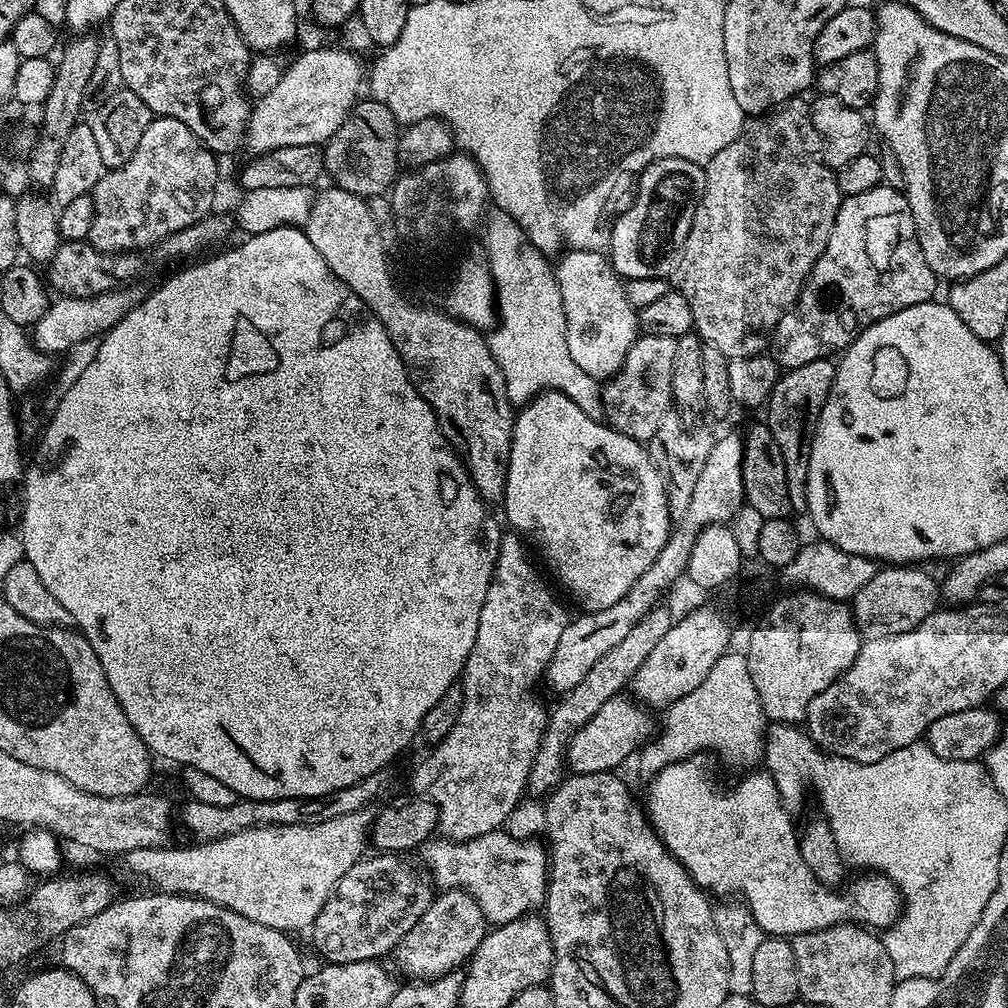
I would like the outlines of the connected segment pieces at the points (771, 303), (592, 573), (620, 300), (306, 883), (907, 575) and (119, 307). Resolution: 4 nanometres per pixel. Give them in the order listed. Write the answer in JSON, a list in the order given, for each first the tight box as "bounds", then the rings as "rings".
[{"bounds":[670,98,842,360],"rings":[[[804,98],[788,100],[770,112],[756,114],[745,119],[744,129],[738,134],[738,138],[734,138],[730,146],[722,146],[722,150],[718,150],[718,154],[710,158],[710,162],[704,168],[704,173],[706,174],[704,196],[694,210],[690,230],[683,244],[680,245],[679,253],[674,261],[674,271],[670,276],[670,284],[675,291],[682,294],[682,298],[686,298],[686,302],[690,305],[690,314],[694,314],[692,327],[704,344],[718,346],[718,350],[722,350],[722,354],[726,354],[729,360],[758,356],[769,347],[773,328],[778,326],[780,319],[792,309],[792,305],[800,297],[800,292],[809,274],[812,273],[812,267],[818,262],[822,250],[826,250],[826,242],[830,242],[830,230],[834,230],[836,215],[840,209],[842,193],[836,181],[835,171],[824,163],[820,135],[818,130],[814,130],[809,101],[807,99],[804,101]]]},{"bounds":[502,392,674,612],"rings":[[[539,392],[515,413],[512,422],[512,445],[508,459],[508,473],[502,501],[503,508],[504,516],[508,519],[509,526],[512,527],[509,529],[523,537],[533,549],[536,547],[540,551],[545,566],[552,568],[553,574],[560,579],[561,586],[581,604],[579,607],[586,612],[606,610],[606,606],[614,606],[614,602],[618,602],[625,596],[630,586],[634,586],[634,582],[642,578],[642,574],[650,567],[650,562],[658,558],[662,546],[666,546],[668,535],[672,533],[674,527],[674,521],[666,502],[664,483],[654,462],[648,457],[647,447],[641,441],[608,427],[607,423],[590,418],[590,414],[585,414],[578,406],[574,406],[574,402],[570,402],[570,398],[566,398],[566,394],[561,392]]]},{"bounds":[554,250,638,382],"rings":[[[568,250],[559,257],[560,261],[555,261],[554,271],[556,274],[556,281],[562,290],[562,306],[566,314],[566,346],[570,346],[570,358],[574,358],[574,363],[586,370],[586,374],[590,374],[598,382],[607,381],[609,378],[615,377],[616,371],[620,366],[626,354],[630,350],[630,346],[635,342],[638,335],[638,312],[637,309],[632,307],[632,303],[626,298],[624,293],[624,280],[617,276],[616,271],[612,269],[612,261],[608,259],[604,252],[587,252],[586,250]]]},{"bounds":[123,808,373,934],"rings":[[[362,808],[354,814],[341,814],[339,818],[330,818],[330,822],[303,824],[302,826],[284,826],[263,824],[260,828],[247,828],[238,834],[220,836],[217,840],[189,843],[189,848],[139,848],[123,857],[124,864],[136,876],[141,876],[153,889],[165,894],[195,896],[209,900],[223,908],[250,918],[262,926],[276,928],[279,932],[297,934],[311,929],[322,906],[336,889],[336,884],[365,855],[370,840],[373,813]]]},{"bounds":[850,566,938,640],"rings":[[[884,566],[850,601],[852,617],[861,637],[873,640],[914,630],[938,608],[938,582],[920,566]]]},{"bounds":[30,286,142,354],"rings":[[[121,286],[111,288],[90,298],[74,298],[73,296],[60,296],[49,303],[46,314],[38,318],[38,322],[31,329],[30,337],[37,351],[45,354],[52,352],[67,353],[78,342],[99,337],[108,332],[118,322],[122,322],[124,315],[136,307],[142,299],[142,292],[136,286]]]}]

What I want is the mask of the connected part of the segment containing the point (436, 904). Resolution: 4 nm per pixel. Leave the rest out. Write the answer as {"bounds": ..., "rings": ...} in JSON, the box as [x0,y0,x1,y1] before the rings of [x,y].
{"bounds":[394,888,486,982],"rings":[[[449,888],[433,899],[426,914],[422,914],[402,942],[398,942],[394,949],[396,964],[408,975],[405,977],[416,982],[445,976],[467,965],[474,950],[478,950],[478,942],[482,942],[485,931],[486,921],[478,902],[462,888]]]}

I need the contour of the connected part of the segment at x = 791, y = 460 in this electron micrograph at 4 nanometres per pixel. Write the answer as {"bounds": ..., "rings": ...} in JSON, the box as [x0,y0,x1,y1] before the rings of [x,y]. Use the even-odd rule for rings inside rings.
{"bounds":[766,366,831,513],"rings":[[[802,366],[789,368],[774,386],[766,405],[768,429],[770,434],[774,434],[774,442],[778,442],[778,450],[782,450],[782,462],[786,462],[786,486],[793,513],[803,513],[808,507],[808,463],[812,433],[816,431],[820,411],[831,389],[829,380],[802,380]]]}

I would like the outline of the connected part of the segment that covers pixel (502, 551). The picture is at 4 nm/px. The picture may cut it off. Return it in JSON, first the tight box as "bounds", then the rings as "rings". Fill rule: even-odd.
{"bounds":[411,535,570,841],"rings":[[[501,535],[500,545],[498,546],[498,558],[496,559],[496,569],[492,575],[490,586],[486,590],[486,602],[482,602],[482,614],[478,622],[476,641],[470,650],[468,660],[464,664],[462,673],[464,701],[462,702],[462,710],[458,714],[458,722],[454,726],[454,730],[450,730],[450,734],[446,734],[446,738],[443,742],[435,745],[435,747],[429,751],[432,753],[417,766],[416,773],[412,776],[411,791],[417,796],[425,796],[430,802],[434,802],[434,806],[438,806],[437,825],[439,835],[450,840],[457,841],[478,838],[482,834],[497,831],[501,826],[507,825],[510,810],[514,810],[514,806],[522,799],[522,793],[528,787],[528,775],[532,769],[534,758],[538,754],[538,746],[544,737],[544,730],[548,727],[549,709],[547,707],[544,709],[543,702],[532,693],[532,687],[534,687],[539,680],[541,683],[541,681],[545,679],[548,663],[550,662],[550,658],[554,658],[554,650],[558,647],[558,638],[562,638],[562,630],[566,630],[570,613],[556,601],[556,596],[548,589],[547,582],[536,573],[535,566],[528,561],[527,551],[529,552],[529,549],[526,547],[525,541],[521,539],[519,535]]]}

